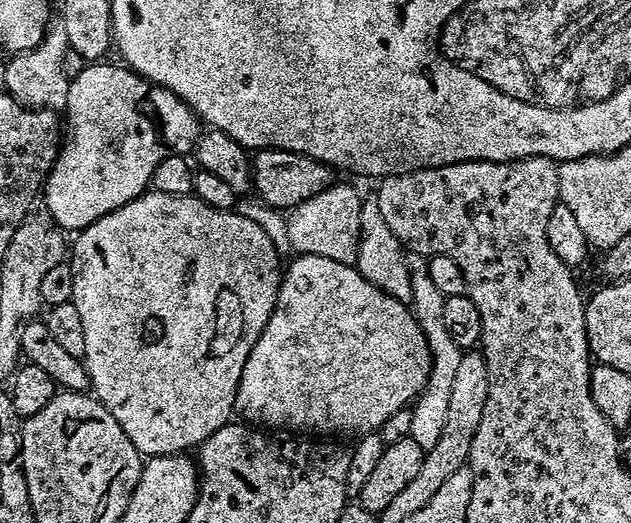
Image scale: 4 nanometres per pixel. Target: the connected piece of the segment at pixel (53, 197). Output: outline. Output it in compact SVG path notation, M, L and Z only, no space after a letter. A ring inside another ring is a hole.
M103 60L98 64L87 64L76 78L70 79L67 87L65 141L62 143L59 155L55 158L55 163L51 165L51 173L47 175L41 191L42 201L47 201L46 213L64 232L84 230L101 216L129 204L129 200L138 198L151 185L151 178L143 178L147 170L139 170L139 166L127 166L127 162L123 162L123 174L119 174L119 166L111 166L111 170L103 166L103 138L111 138L111 130L115 130L115 138L119 138L119 142L127 146L127 142L131 142L127 134L135 134L135 130L139 130L139 126L135 126L131 118L135 118L135 102L143 98L143 85L148 82L126 65L110 66L109 63L110 61ZM103 110L115 110L115 126L111 126L111 122L103 126L103 118L107 118Z

